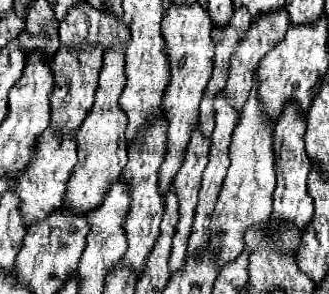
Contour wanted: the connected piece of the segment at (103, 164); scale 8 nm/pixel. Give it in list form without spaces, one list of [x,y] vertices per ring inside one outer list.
[[[115,47],[103,55],[103,67],[99,73],[99,87],[95,95],[95,103],[87,113],[85,121],[75,133],[77,141],[77,165],[71,171],[71,179],[67,181],[65,203],[71,203],[71,211],[93,211],[109,191],[111,183],[121,177],[121,171],[127,163],[127,115],[119,107],[119,95],[125,87],[125,53],[123,49]]]

